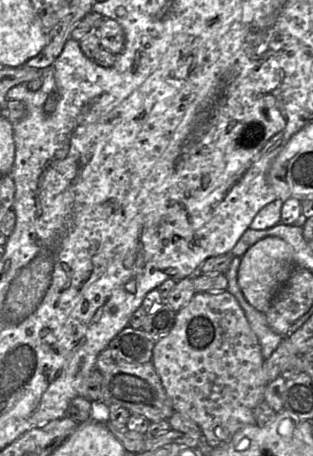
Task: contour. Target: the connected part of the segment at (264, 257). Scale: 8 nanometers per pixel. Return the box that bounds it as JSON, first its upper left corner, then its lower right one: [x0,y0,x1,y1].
[238,237,295,314]

